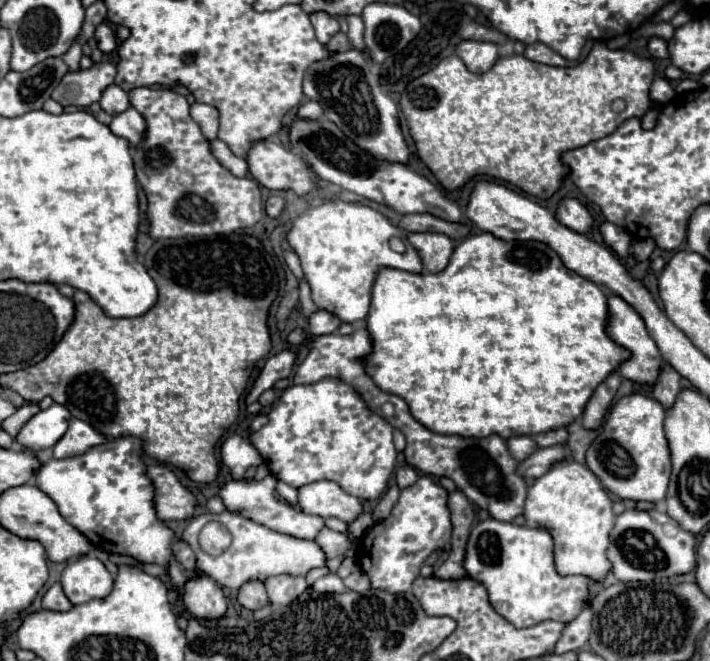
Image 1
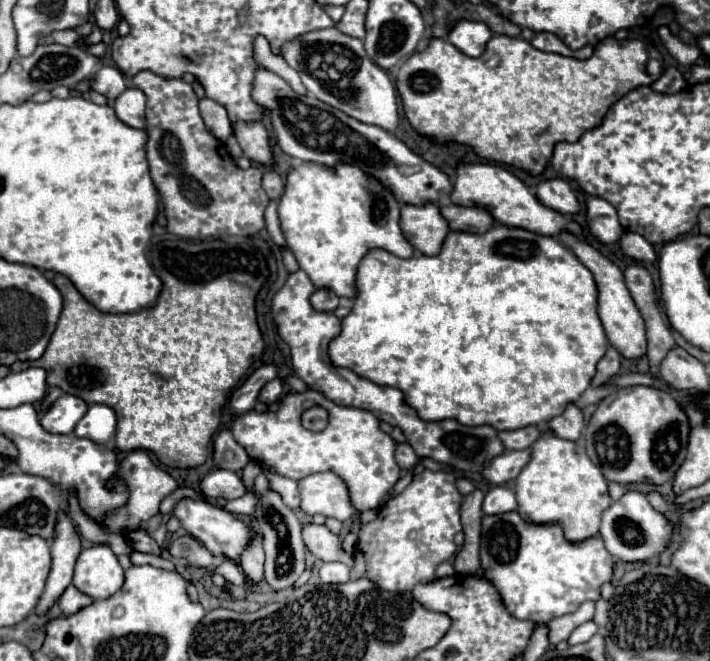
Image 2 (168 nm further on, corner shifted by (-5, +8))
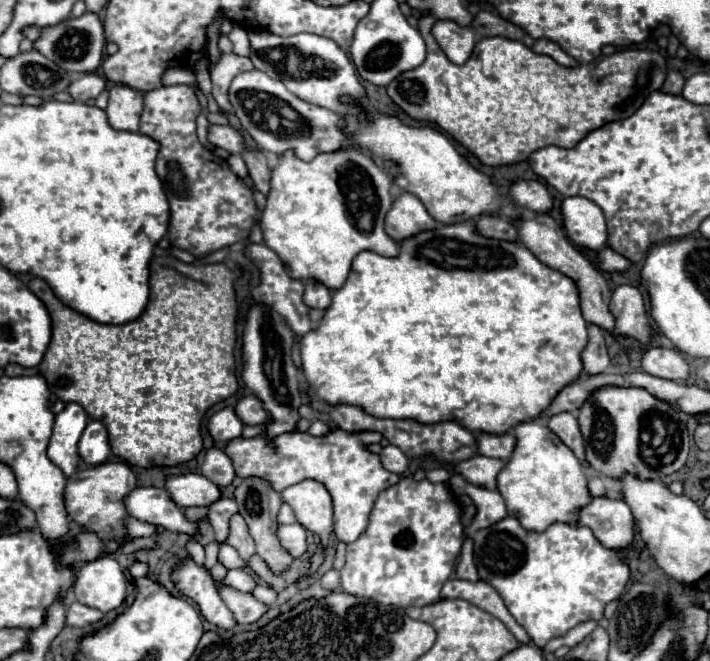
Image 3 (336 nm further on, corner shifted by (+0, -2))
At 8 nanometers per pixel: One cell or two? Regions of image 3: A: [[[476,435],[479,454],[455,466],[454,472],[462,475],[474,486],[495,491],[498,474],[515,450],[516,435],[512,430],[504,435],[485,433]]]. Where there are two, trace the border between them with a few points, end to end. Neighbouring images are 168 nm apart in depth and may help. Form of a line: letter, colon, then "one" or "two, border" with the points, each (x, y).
A: two, border (479, 453), (490, 457), (499, 457), (506, 461)

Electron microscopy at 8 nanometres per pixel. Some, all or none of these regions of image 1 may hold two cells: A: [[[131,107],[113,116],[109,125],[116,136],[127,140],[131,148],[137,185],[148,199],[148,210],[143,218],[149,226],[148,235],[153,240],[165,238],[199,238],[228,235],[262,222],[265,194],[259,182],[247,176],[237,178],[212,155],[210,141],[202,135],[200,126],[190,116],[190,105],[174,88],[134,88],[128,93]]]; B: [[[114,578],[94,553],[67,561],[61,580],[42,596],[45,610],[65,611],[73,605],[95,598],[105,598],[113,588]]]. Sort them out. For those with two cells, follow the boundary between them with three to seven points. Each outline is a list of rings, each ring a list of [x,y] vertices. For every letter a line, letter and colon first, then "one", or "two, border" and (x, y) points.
A: two, border (131, 107), (143, 117), (145, 124), (144, 134), (138, 145), (132, 150)
B: two, border (60, 582), (65, 597), (72, 605)

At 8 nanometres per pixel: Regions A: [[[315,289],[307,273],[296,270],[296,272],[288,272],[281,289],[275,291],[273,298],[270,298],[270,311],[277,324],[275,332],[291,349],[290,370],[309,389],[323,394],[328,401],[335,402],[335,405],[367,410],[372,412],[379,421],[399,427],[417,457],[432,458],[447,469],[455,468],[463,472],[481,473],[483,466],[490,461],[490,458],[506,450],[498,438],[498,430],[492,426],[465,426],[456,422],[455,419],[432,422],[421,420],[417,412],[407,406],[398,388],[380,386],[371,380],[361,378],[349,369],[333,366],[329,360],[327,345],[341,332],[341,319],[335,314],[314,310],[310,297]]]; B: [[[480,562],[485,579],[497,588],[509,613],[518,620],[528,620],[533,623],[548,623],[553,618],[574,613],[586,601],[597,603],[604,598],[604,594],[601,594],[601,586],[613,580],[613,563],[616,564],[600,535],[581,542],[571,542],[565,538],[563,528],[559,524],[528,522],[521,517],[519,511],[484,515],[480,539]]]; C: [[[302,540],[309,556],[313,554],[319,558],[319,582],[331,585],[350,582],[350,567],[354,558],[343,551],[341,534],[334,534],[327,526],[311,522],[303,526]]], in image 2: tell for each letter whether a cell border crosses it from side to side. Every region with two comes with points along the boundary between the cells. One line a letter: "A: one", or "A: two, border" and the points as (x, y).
A: one
B: one
C: two, border (321, 563), (329, 560), (339, 560), (349, 567)

